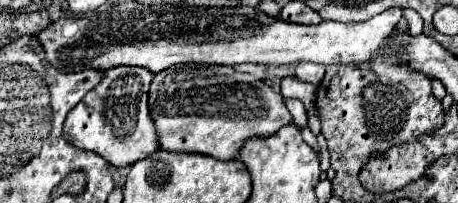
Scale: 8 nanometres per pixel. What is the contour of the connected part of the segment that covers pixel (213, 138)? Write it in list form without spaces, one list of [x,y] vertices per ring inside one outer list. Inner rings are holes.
[[[181,65],[161,71],[151,81],[149,113],[157,131],[159,149],[179,153],[201,153],[221,161],[237,159],[243,141],[247,141],[249,137],[267,137],[279,131],[283,125],[293,123],[281,93],[273,91],[263,81],[257,81],[255,77],[239,73],[227,65]]]

